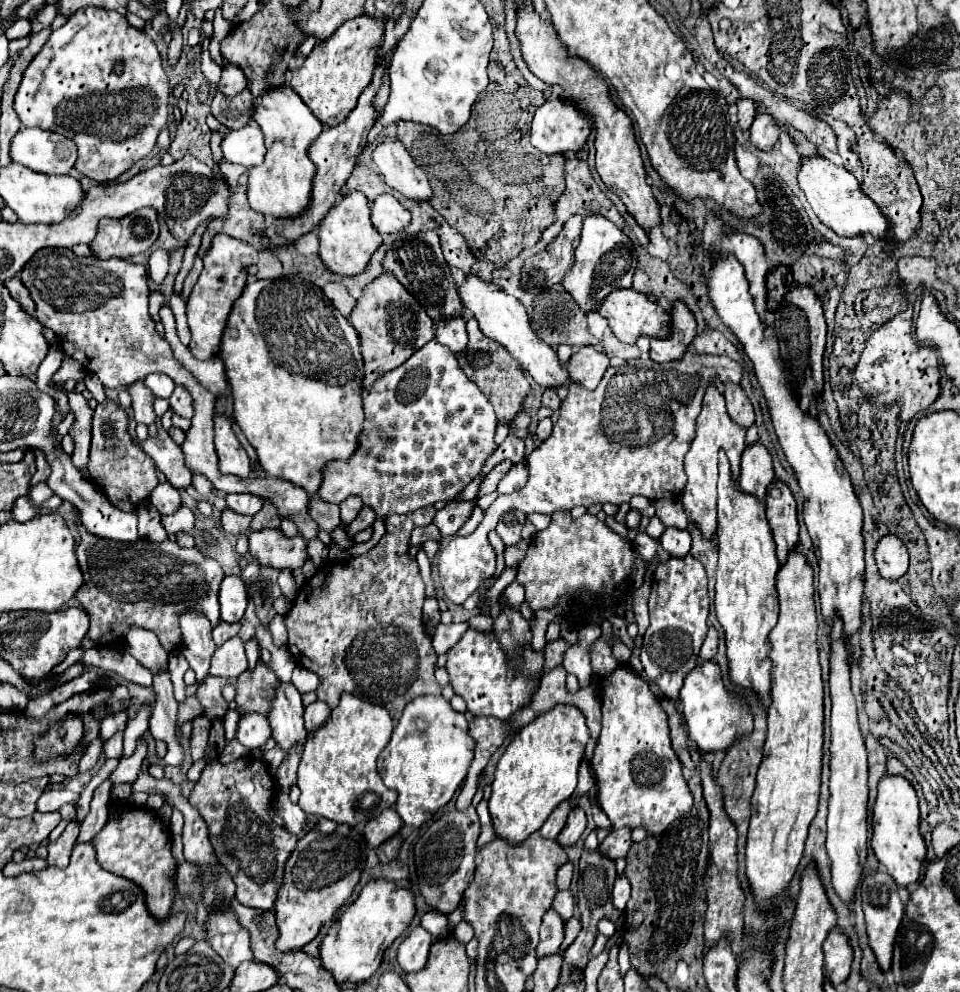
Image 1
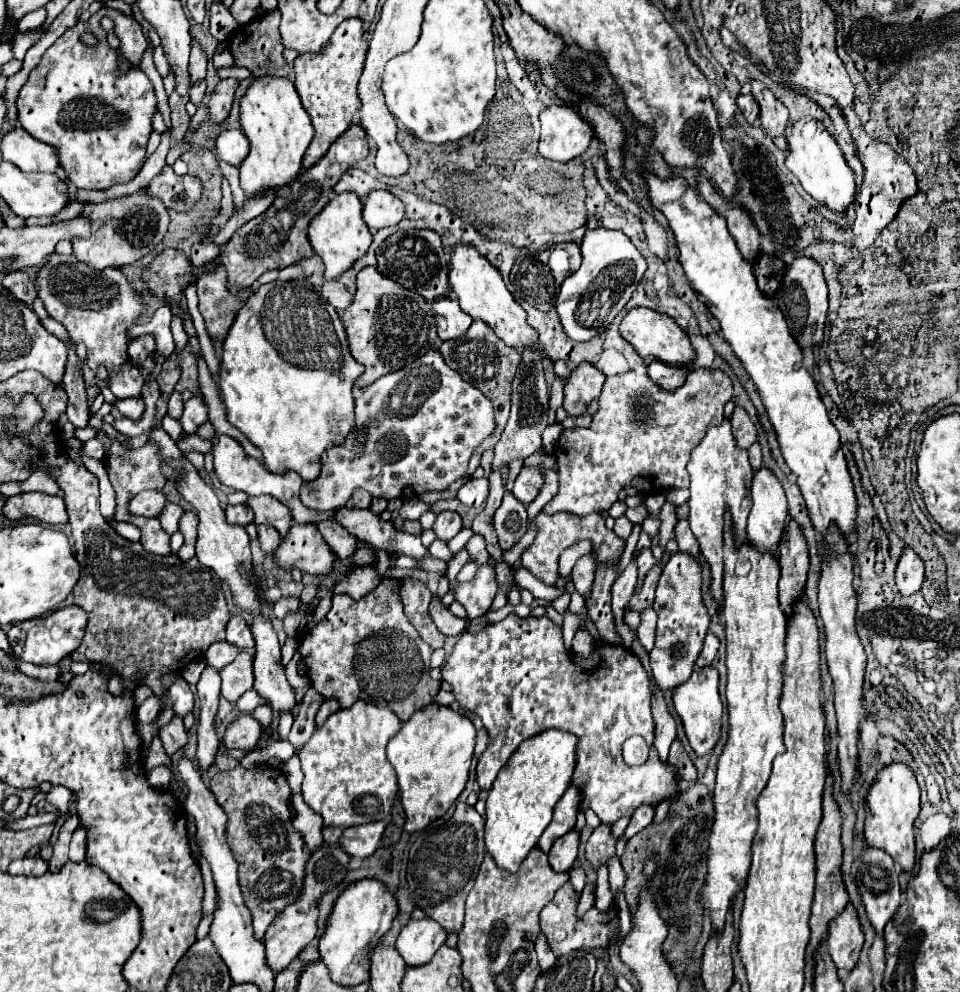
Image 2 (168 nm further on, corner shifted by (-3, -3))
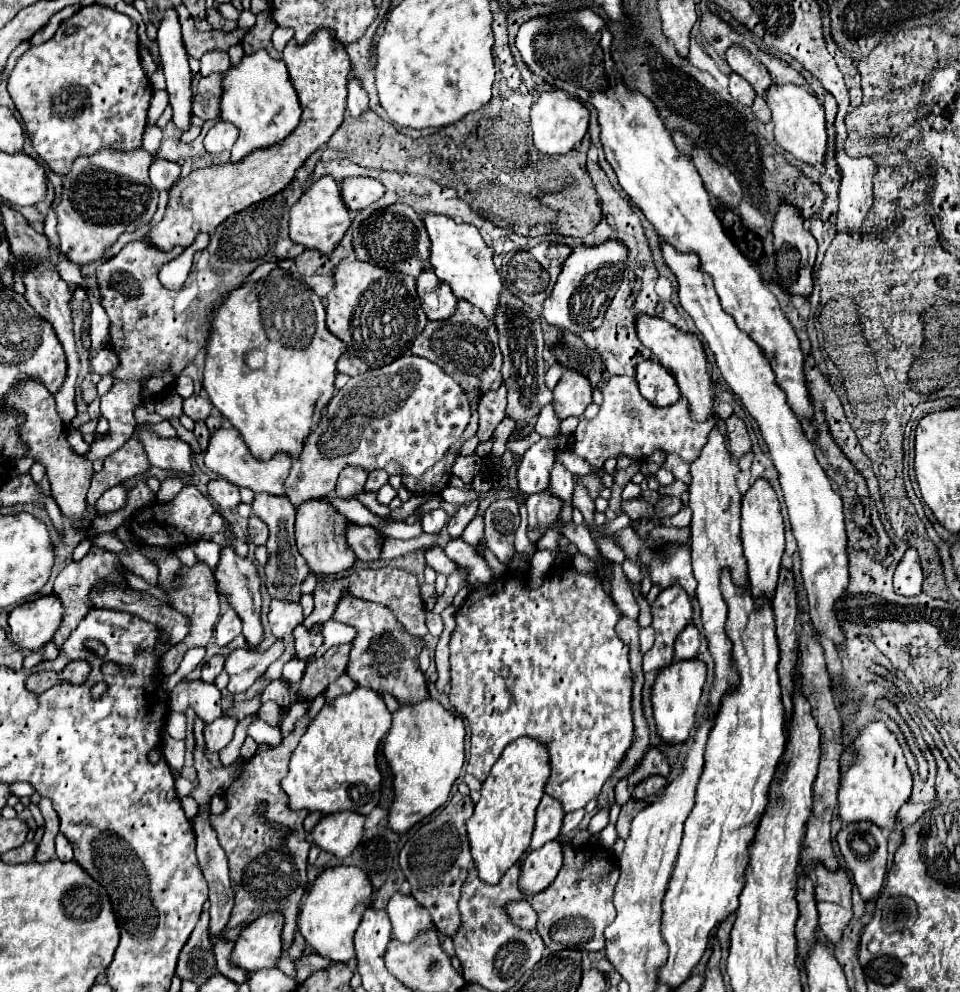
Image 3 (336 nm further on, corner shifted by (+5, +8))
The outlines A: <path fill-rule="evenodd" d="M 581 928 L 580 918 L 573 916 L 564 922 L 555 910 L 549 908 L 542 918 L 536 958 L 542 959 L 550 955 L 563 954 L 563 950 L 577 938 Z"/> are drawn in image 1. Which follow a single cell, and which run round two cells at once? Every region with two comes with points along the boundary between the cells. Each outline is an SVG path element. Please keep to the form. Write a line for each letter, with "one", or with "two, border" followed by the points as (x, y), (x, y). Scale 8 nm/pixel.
A: two, border (564, 922), (563, 938), (557, 949), (558, 953)

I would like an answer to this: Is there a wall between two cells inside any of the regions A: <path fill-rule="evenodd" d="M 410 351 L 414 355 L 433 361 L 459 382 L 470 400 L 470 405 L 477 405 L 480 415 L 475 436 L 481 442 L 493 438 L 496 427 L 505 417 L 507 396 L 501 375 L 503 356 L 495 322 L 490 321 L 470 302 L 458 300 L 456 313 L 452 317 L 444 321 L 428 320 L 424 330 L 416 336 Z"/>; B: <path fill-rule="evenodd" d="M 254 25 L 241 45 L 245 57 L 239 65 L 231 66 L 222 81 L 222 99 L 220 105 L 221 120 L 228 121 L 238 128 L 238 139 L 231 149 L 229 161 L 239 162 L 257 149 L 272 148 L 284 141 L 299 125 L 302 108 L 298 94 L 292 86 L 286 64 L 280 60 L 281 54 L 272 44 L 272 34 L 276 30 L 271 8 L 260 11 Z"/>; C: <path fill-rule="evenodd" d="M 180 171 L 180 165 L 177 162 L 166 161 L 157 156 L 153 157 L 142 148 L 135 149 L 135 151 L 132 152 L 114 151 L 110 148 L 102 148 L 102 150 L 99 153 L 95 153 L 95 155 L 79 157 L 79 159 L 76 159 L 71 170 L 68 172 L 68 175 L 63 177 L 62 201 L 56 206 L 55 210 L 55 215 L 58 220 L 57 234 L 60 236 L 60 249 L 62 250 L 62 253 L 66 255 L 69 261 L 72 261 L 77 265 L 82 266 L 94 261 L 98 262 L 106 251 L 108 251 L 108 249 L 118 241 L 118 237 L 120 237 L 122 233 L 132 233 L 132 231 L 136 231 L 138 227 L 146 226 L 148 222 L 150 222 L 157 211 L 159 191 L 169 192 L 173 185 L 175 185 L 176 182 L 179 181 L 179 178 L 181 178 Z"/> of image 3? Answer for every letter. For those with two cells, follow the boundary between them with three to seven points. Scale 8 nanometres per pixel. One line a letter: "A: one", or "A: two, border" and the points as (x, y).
A: two, border (502, 383), (496, 390), (487, 392), (478, 401), (478, 405)
B: two, border (245, 55), (264, 49), (271, 56), (279, 60)
C: two, border (154, 157), (149, 164), (148, 176), (151, 184), (158, 191)

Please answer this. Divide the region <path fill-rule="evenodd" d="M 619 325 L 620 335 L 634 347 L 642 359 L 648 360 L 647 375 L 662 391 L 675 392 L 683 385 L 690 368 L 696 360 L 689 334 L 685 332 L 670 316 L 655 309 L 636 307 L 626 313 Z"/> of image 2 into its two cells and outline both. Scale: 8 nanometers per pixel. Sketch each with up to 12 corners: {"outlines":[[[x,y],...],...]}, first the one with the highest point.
{"outlines":[[[636,307],[620,335],[645,360],[692,368],[689,334],[670,316]],[[650,359],[647,375],[665,392],[680,388],[690,371]]]}

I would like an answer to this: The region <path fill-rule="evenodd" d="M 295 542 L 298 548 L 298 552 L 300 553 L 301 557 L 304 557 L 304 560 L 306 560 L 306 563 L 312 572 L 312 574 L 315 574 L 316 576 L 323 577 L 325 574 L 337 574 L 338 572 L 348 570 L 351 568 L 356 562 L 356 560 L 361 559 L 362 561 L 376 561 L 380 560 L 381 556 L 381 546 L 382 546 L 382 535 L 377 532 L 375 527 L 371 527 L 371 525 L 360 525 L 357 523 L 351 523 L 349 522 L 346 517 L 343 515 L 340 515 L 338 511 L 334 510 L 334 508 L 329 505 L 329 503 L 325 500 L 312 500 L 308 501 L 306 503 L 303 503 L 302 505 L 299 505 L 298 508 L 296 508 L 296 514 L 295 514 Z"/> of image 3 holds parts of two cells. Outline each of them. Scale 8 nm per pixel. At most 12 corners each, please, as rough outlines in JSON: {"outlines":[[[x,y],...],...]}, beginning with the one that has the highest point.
{"outlines":[[[325,500],[296,508],[295,542],[316,576],[356,562],[349,521]],[[349,522],[345,540],[356,559],[380,560],[382,535]]]}

